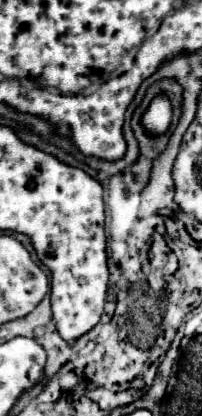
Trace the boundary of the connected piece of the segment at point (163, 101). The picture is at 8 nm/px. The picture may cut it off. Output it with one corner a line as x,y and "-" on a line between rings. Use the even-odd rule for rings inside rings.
158,97
150,103
146,115
142,117
142,125
150,135
162,135
168,131
172,121
172,105
166,97

